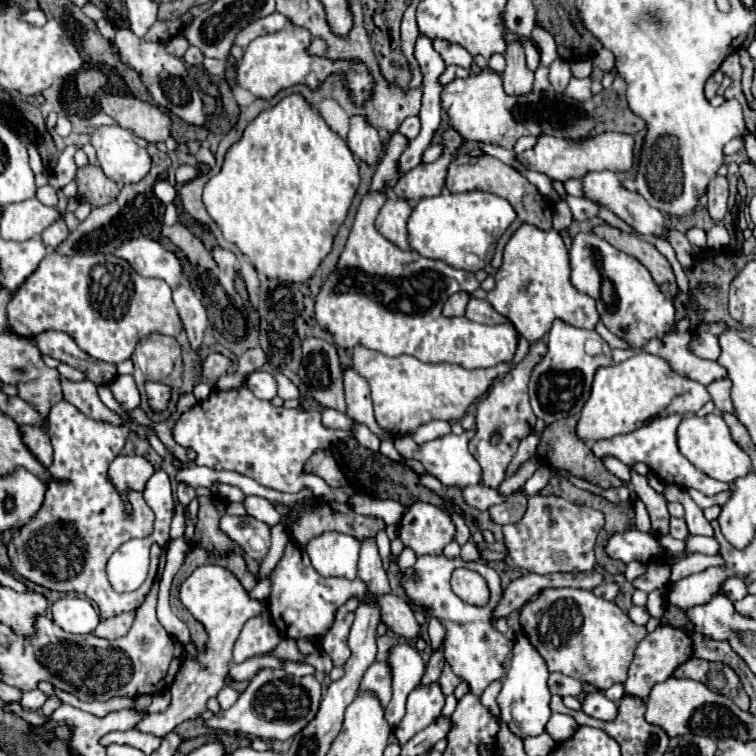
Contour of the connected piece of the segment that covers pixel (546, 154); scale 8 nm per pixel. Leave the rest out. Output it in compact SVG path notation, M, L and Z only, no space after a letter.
M606 132L586 142L568 142L552 136L540 136L538 144L518 156L528 168L550 176L552 180L566 182L570 178L584 178L588 172L594 170L610 170L610 172L628 172L634 166L634 138L628 134Z

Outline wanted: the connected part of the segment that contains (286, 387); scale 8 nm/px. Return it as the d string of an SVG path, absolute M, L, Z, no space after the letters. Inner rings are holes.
M276 374L276 382L278 382L278 396L288 400L288 398L300 398L300 392L296 388L296 384L286 378L284 374Z

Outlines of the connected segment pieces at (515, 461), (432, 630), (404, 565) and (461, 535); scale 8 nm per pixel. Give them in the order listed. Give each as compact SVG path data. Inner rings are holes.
M534 432L534 434L530 434L528 438L524 438L524 440L520 442L520 448L518 448L516 456L514 456L514 458L512 458L512 462L510 462L510 468L508 468L506 476L512 476L512 474L516 472L516 468L518 468L522 462L526 462L528 458L532 458L532 456L536 454L538 440L540 440L540 436Z
M432 618L432 620L428 622L428 634L430 634L432 648L436 650L436 648L442 644L442 640L444 640L444 634L446 634L446 630L444 630L444 624L442 624L440 620Z
M404 548L404 552L402 552L400 558L398 558L398 566L402 568L402 572L404 572L406 578L410 578L408 574L410 574L410 570L414 570L414 562L416 562L416 556L412 554L412 550Z
M452 514L452 520L454 520L454 524L456 524L456 542L458 542L460 546L464 546L464 544L470 540L470 530L468 530L468 526L464 524L464 518L462 518L462 516Z

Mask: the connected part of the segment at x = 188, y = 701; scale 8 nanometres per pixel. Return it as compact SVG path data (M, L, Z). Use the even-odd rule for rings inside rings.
M218 564L198 566L182 584L180 600L192 612L192 616L206 626L210 638L208 638L206 652L198 652L200 654L198 662L190 662L190 660L182 662L180 672L176 674L170 686L170 692L172 692L170 706L164 712L148 714L136 724L136 730L144 734L154 734L158 738L172 732L178 724L186 720L198 720L206 712L208 698L216 696L218 690L224 686L224 676L232 660L232 648L242 626L246 624L248 618L256 616L262 610L262 604L244 590L240 580L228 568L222 568Z

